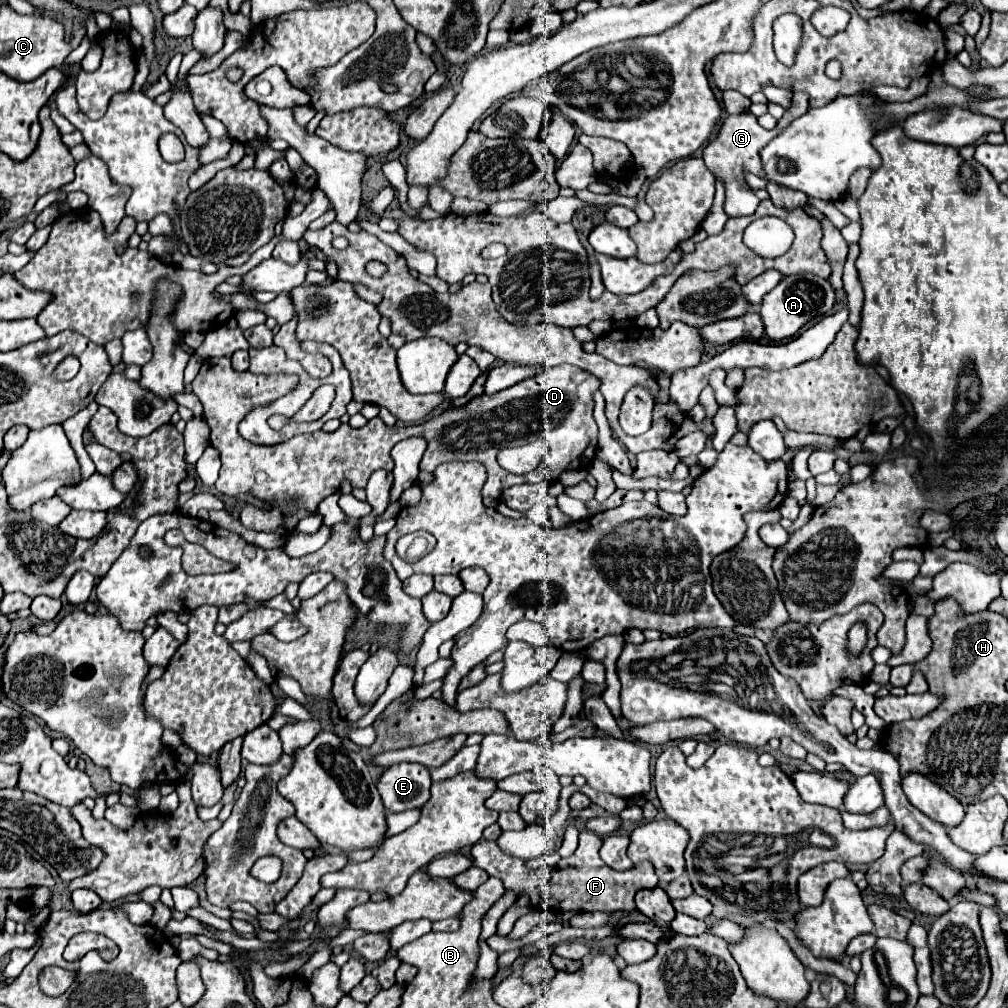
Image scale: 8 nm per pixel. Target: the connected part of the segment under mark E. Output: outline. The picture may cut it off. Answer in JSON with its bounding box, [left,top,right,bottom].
[376,762,430,812]

